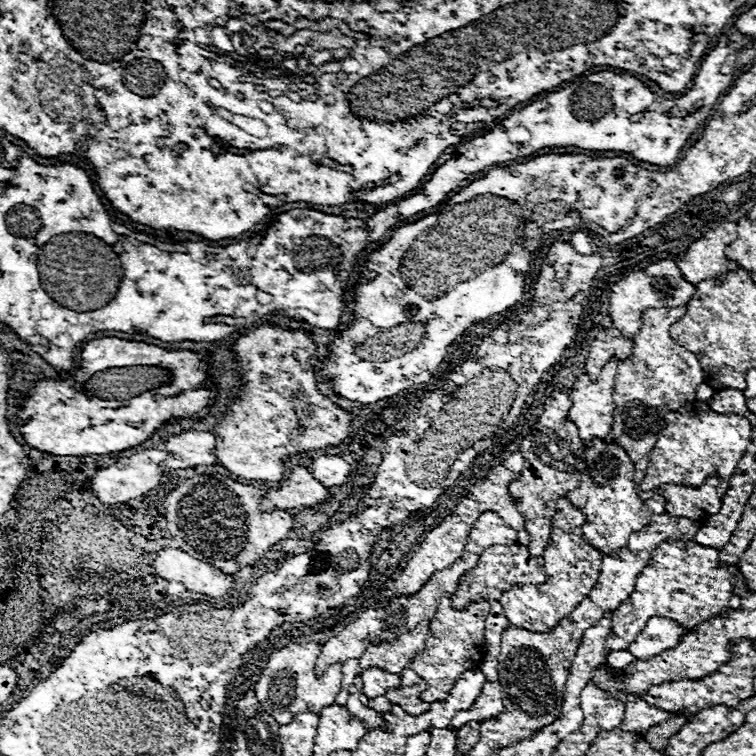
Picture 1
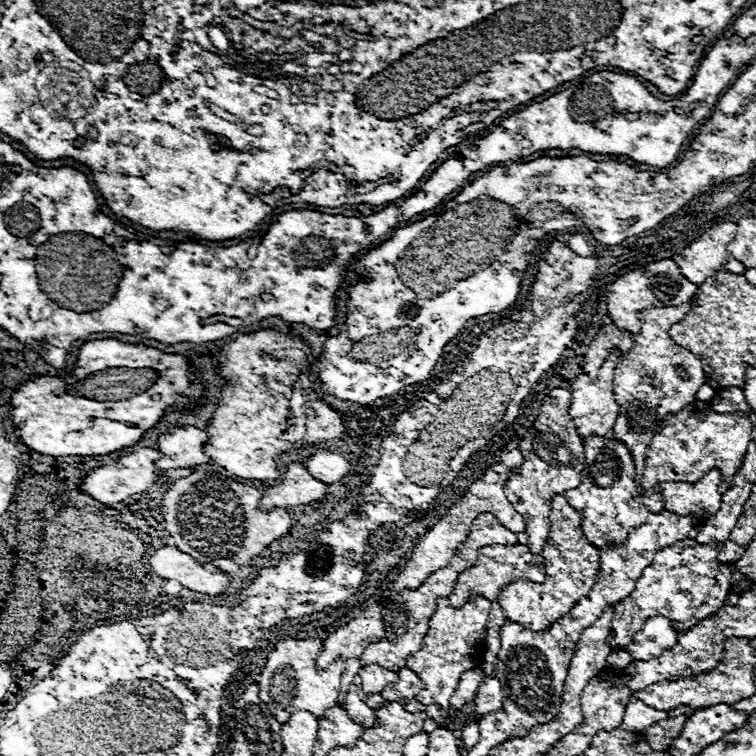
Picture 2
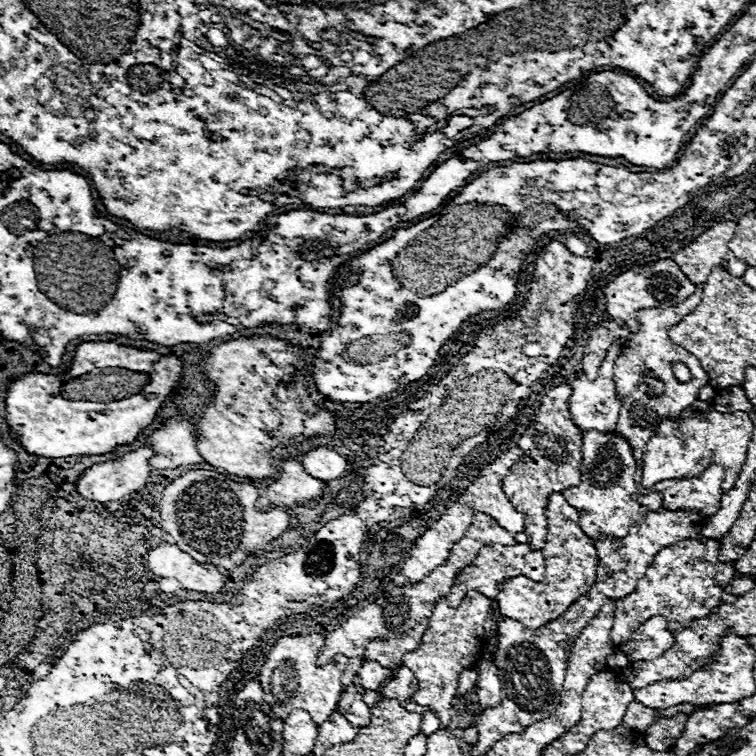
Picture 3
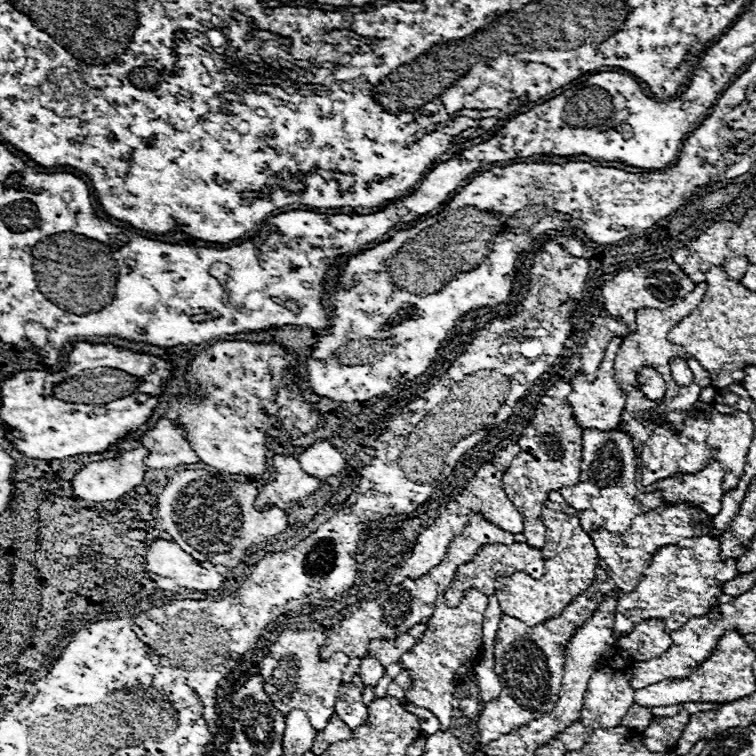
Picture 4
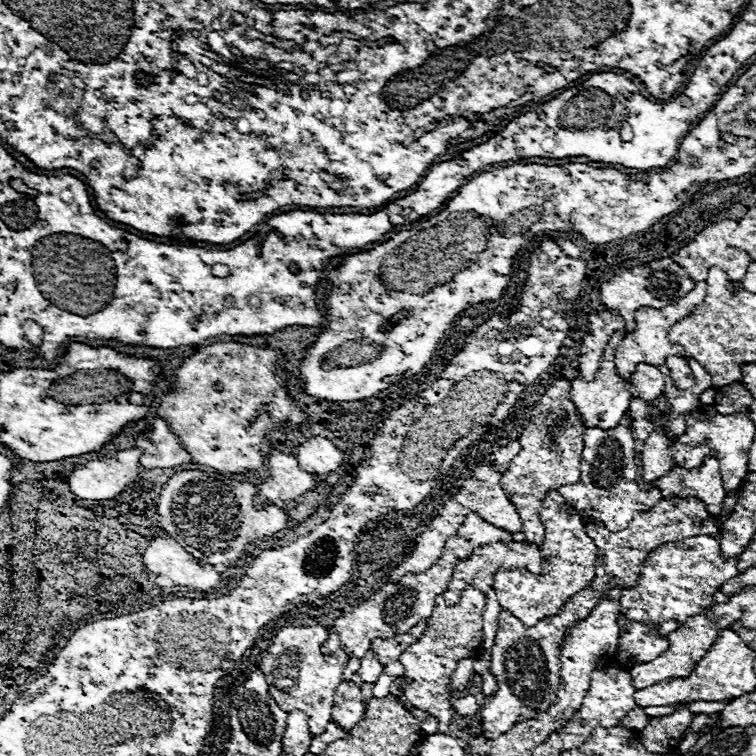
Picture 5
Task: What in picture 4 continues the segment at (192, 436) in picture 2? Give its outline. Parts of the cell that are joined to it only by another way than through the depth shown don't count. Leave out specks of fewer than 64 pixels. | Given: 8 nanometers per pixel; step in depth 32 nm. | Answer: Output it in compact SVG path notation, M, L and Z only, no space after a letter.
M160 418L152 430L140 436L140 444L148 450L144 464L148 468L176 468L180 464L196 464L198 458L190 450L188 442L172 426L170 420Z

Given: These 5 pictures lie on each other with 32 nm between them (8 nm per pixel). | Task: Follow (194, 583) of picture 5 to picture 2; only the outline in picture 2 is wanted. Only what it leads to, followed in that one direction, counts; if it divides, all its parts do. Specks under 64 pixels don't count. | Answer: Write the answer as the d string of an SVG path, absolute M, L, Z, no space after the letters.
M162 546L150 556L152 570L166 580L178 580L184 588L202 594L222 594L228 586L228 576L212 564L202 564L190 554L174 546Z

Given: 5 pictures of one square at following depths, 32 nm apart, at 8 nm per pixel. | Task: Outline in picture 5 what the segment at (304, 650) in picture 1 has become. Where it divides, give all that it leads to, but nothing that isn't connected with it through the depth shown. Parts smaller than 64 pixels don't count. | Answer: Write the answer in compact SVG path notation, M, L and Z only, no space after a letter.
M322 624L314 626L284 626L272 640L272 646L266 650L260 670L264 672L272 698L280 704L282 710L302 710L308 716L308 724L314 736L324 732L324 726L330 722L332 714L332 696L336 686L342 682L342 668L350 660L346 652L322 654L320 648L328 638L328 628Z

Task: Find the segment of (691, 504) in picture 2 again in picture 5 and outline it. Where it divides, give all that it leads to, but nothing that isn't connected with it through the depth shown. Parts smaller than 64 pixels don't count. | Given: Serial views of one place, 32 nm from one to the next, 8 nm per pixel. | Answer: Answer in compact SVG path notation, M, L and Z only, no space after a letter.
M706 456L702 466L696 470L684 470L676 466L674 470L670 470L670 474L652 482L652 486L660 488L662 496L696 496L706 504L708 512L714 516L718 516L724 508L726 490L722 488L718 460L712 456Z

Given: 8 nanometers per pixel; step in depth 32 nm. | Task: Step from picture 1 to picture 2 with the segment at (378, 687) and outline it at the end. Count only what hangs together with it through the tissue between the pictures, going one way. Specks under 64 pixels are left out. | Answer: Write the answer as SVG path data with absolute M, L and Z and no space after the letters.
M376 664L360 668L358 674L360 674L360 680L362 680L362 690L364 690L366 694L368 694L368 692L380 694L388 684L392 684L392 682L398 680L398 676L396 676L394 672L384 670L382 666L376 666Z

